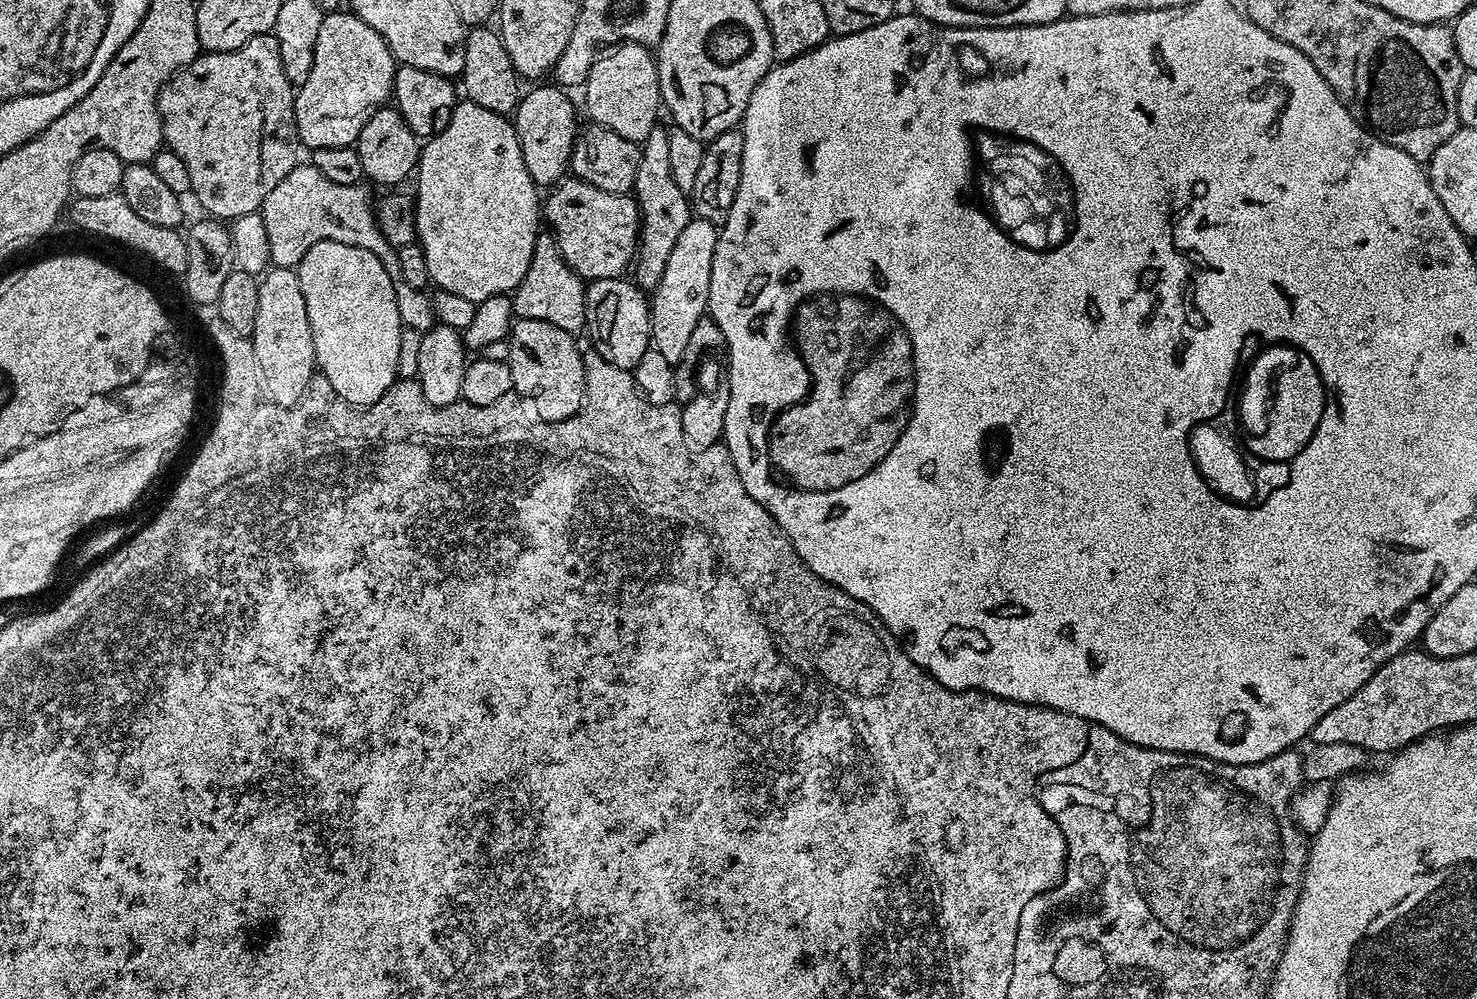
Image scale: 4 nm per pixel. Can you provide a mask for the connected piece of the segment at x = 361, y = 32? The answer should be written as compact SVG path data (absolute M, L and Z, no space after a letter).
M332 10L327 13L322 22L322 30L318 30L318 42L314 46L314 66L310 70L310 78L306 78L306 82L299 85L296 92L296 135L300 137L301 145L305 149L325 148L326 146L342 146L343 148L351 148L355 145L358 134L362 134L362 126L366 126L366 122L375 114L376 109L387 105L392 96L392 87L396 81L396 70L398 61L392 56L392 52L388 48L383 38L377 34L370 26L366 26L366 22L362 22L362 18L358 18L355 12L351 10Z

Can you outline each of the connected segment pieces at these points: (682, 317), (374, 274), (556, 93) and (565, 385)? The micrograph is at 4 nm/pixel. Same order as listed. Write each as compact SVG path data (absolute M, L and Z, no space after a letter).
M694 218L678 236L670 258L666 260L666 270L662 272L660 285L654 290L650 300L652 310L652 344L674 366L686 354L694 326L705 319L710 298L710 274L714 270L714 250L718 228L713 221Z
M323 240L306 250L294 271L302 288L302 298L306 300L306 314L314 338L319 371L347 404L375 404L398 379L396 367L402 325L395 302L394 286L386 266L382 266L380 259L370 254L370 250L362 250L346 242Z
M560 86L536 88L533 92L525 91L514 113L516 137L522 146L522 158L530 178L536 185L555 186L565 179L572 162L572 148L576 144L576 108Z
M513 319L508 345L513 389L530 402L542 420L565 420L575 416L584 403L584 358L576 349L573 333L545 320Z

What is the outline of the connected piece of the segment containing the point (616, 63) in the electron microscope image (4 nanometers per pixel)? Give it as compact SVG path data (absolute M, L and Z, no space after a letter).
M617 44L611 50L605 51L594 62L582 91L584 91L584 104L592 115L591 119L603 128L614 130L614 134L622 134L622 138L643 142L650 134L650 130L657 127L656 115L662 112L660 75L656 73L653 53L645 45Z

